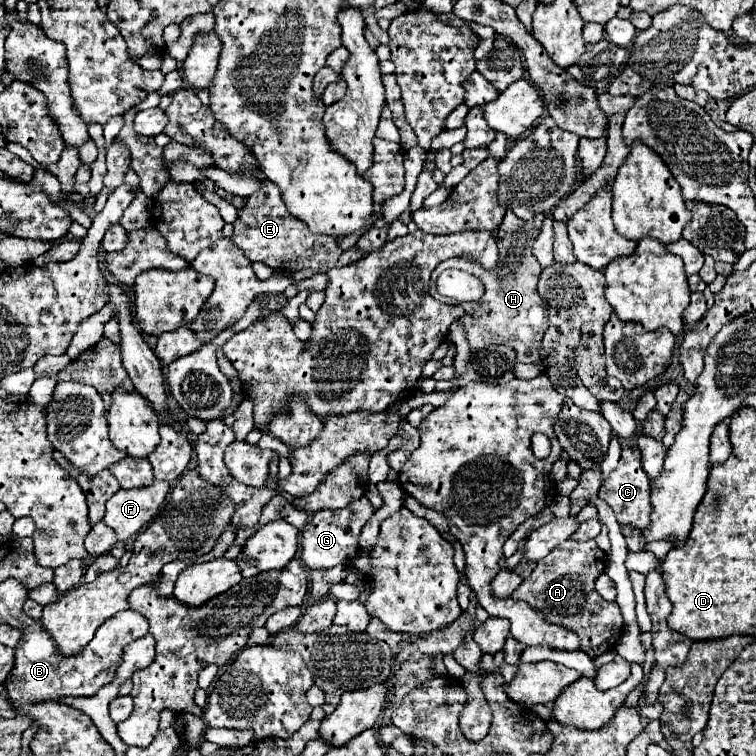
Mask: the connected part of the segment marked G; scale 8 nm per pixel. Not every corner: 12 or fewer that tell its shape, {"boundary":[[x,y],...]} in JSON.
{"boundary":[[365,495],[317,511],[301,531],[309,571],[351,565],[375,507]]}

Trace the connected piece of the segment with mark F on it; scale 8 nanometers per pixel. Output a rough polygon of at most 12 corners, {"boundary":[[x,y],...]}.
{"boundary":[[171,485],[119,489],[101,521],[127,541],[157,515]]}

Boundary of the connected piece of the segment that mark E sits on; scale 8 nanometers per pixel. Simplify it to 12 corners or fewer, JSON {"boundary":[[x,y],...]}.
{"boundary":[[267,181],[233,243],[281,273],[327,273],[339,239],[311,233]]}

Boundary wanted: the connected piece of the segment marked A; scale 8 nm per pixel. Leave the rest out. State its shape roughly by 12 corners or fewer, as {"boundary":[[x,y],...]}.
{"boundary":[[565,541],[511,595],[581,639],[589,657],[623,635],[599,597],[607,555]]}

